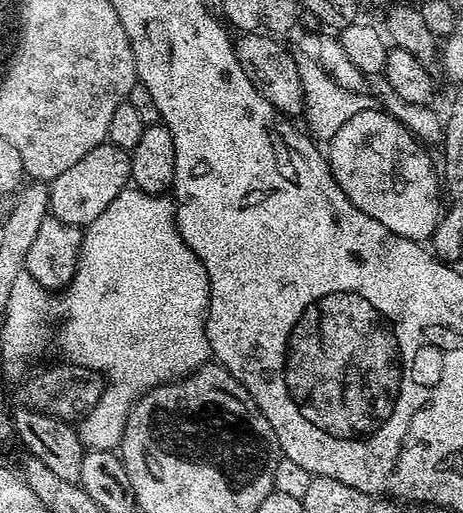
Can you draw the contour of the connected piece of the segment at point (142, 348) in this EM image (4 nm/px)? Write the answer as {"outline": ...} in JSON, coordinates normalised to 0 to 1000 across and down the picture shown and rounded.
{"outline":[[[274,365],[225,404],[225,419],[184,441],[168,522],[138,563],[143,581],[134,587],[136,626],[125,641],[125,673],[145,706],[201,723],[227,741],[220,774],[166,830],[168,852],[186,875],[253,877],[281,791],[307,768],[402,735],[456,702],[454,665],[445,657],[454,546],[432,503],[384,454],[376,402],[365,382]]]}

